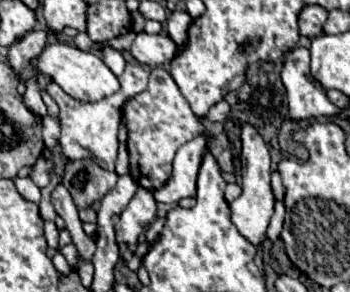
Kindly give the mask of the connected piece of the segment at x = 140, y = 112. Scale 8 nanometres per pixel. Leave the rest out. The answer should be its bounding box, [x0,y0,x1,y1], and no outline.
[123,68,205,190]

